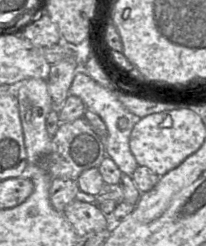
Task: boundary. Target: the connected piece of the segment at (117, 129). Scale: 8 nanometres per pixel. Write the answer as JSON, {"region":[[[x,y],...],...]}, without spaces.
{"region":[[[79,69],[69,88],[69,95],[79,97],[87,109],[91,109],[100,116],[107,127],[107,138],[105,140],[106,155],[109,156],[118,166],[120,171],[128,176],[132,176],[138,163],[133,156],[129,137],[133,127],[140,121],[140,117],[130,112],[119,100],[117,95],[111,89],[102,87],[93,80],[83,69]]]}

